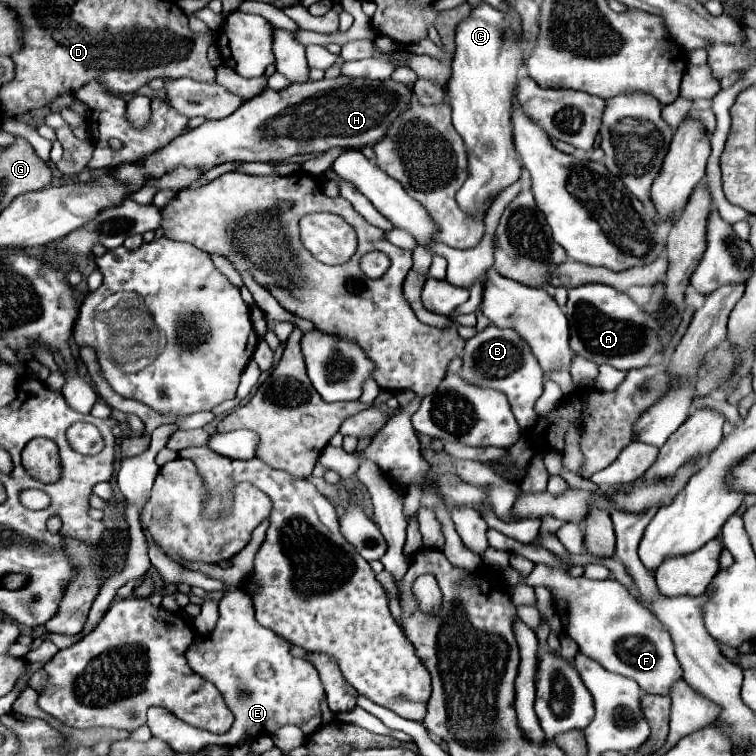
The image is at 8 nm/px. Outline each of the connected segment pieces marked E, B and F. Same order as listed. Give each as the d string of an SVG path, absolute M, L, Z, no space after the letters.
M241 588L227 590L223 600L219 602L219 622L217 622L215 630L209 636L205 636L201 644L193 644L189 648L187 660L195 674L199 674L201 678L205 678L209 682L215 682L217 690L225 696L227 706L235 714L235 722L233 722L231 730L225 734L211 734L207 730L189 726L187 722L179 720L175 714L171 714L167 708L149 708L147 726L149 726L151 734L155 738L161 738L165 744L169 744L173 752L199 752L205 746L213 746L213 744L235 746L245 734L249 734L251 738L257 738L263 734L271 736L277 728L281 728L285 724L299 726L301 722L309 720L311 716L319 716L321 714L321 696L325 694L325 688L321 686L321 680L319 680L319 672L315 670L315 666L311 662L291 656L289 654L291 648L293 648L293 644L289 640L259 626L259 622L255 620L251 596L245 594L245 590L241 590Z
M487 326L485 330L477 332L473 338L467 340L463 354L465 356L461 366L461 378L469 384L503 392L511 402L511 410L521 430L529 430L537 420L533 406L543 392L543 372L537 358L533 358L527 342L519 334L515 334L515 330Z
M537 564L529 576L521 576L513 568L501 570L505 584L515 586L519 582L529 586L545 586L555 594L555 610L563 622L563 630L579 646L579 652L599 662L605 670L635 680L649 694L669 694L673 682L683 678L683 670L677 662L669 632L653 618L653 614L641 606L629 590L617 580L589 580L573 578L561 568Z

